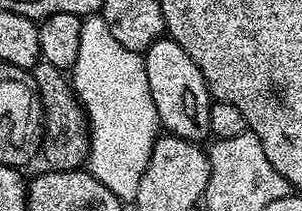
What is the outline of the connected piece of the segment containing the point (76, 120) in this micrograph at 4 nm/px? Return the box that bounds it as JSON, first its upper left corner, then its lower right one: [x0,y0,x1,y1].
[33,60,89,170]

